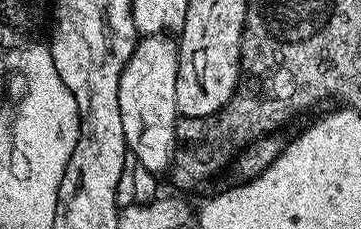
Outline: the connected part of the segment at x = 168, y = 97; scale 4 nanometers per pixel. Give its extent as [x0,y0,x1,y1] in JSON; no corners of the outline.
[117,34,180,176]

